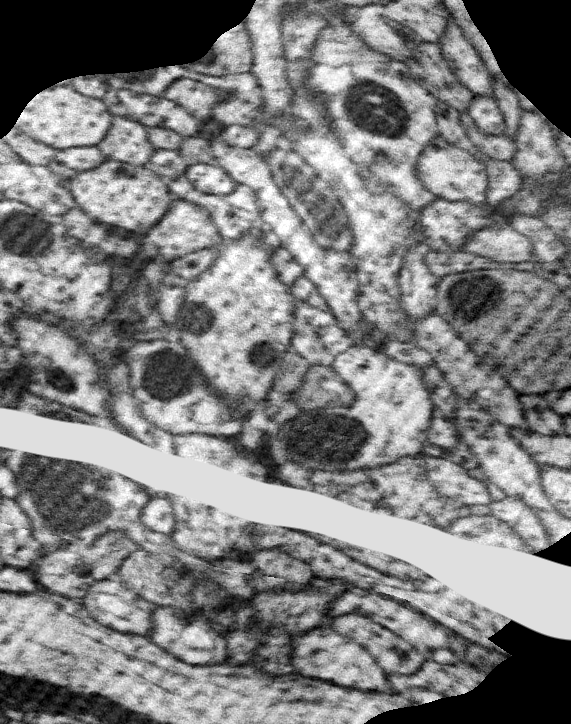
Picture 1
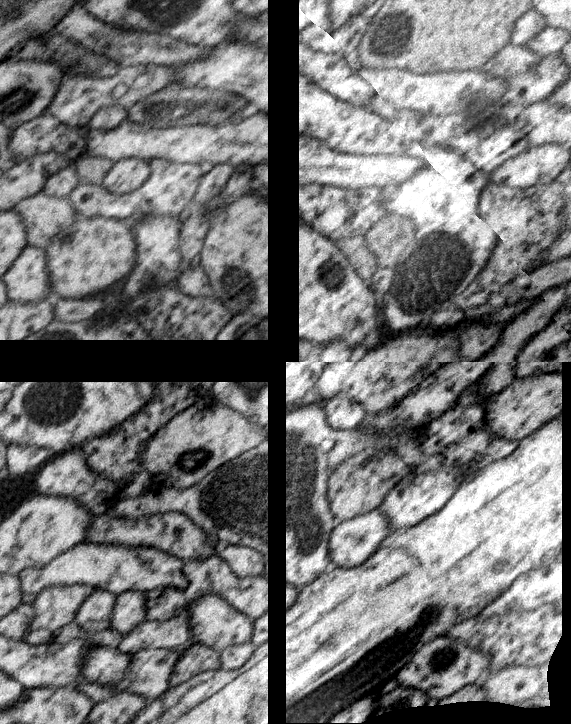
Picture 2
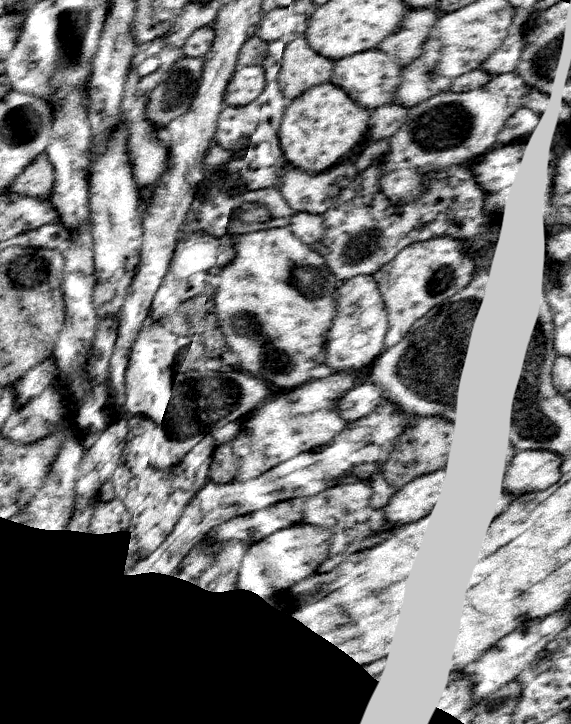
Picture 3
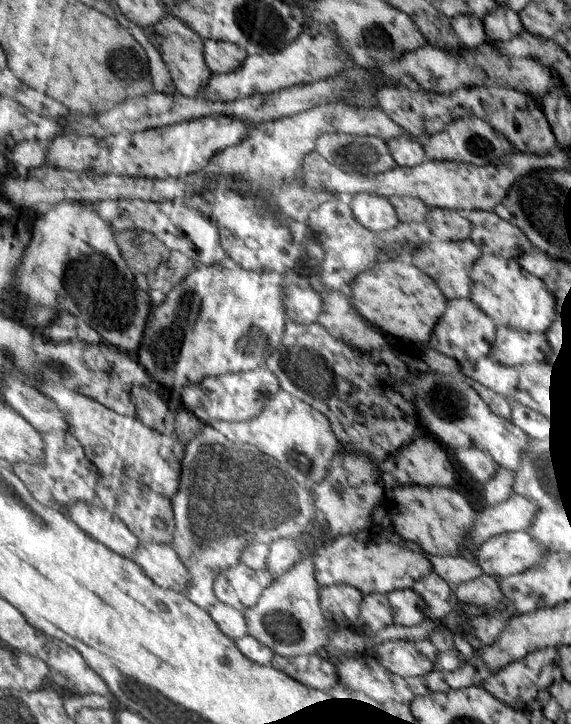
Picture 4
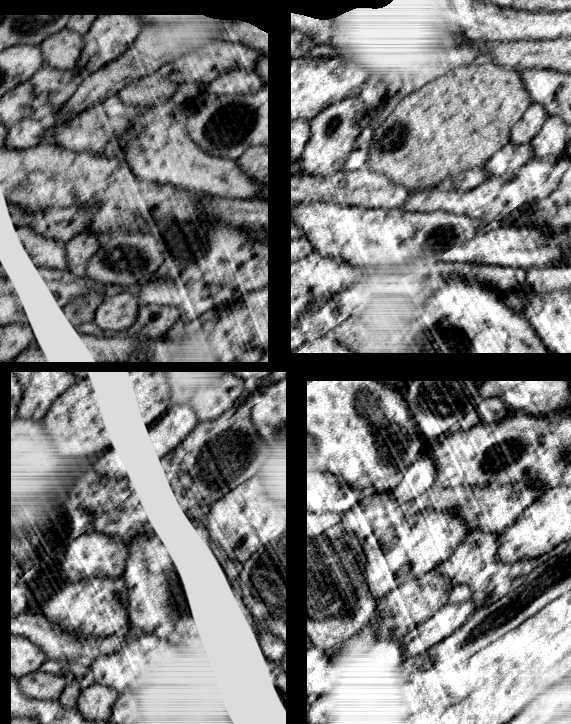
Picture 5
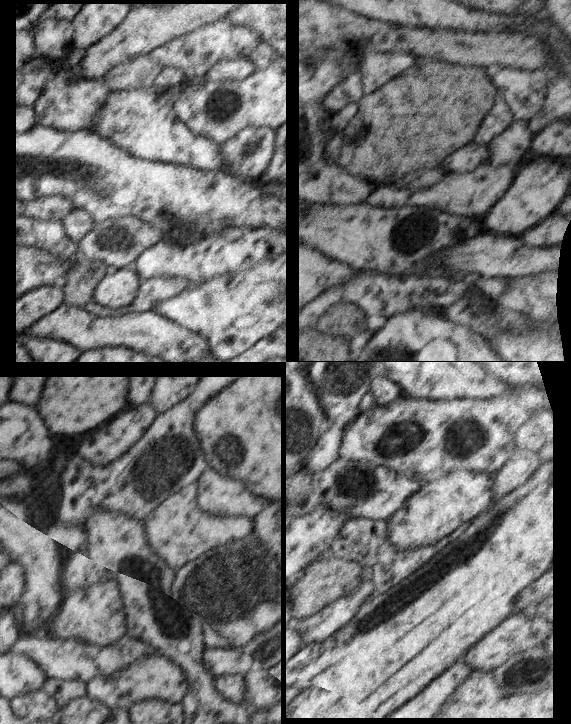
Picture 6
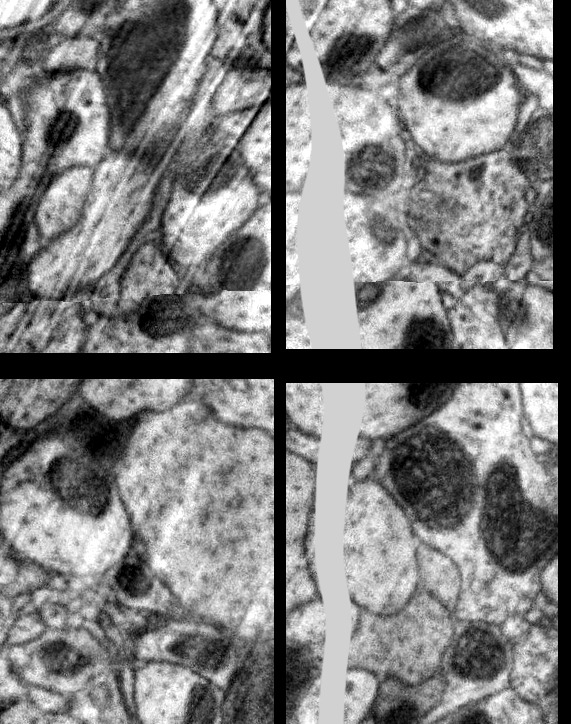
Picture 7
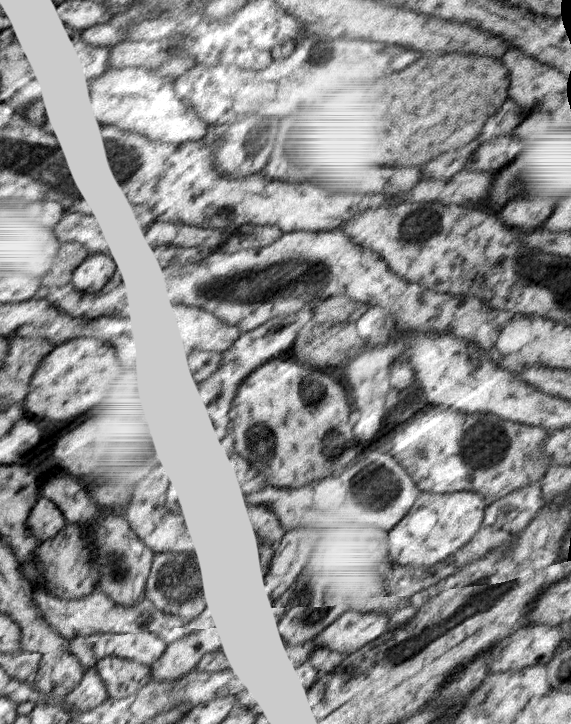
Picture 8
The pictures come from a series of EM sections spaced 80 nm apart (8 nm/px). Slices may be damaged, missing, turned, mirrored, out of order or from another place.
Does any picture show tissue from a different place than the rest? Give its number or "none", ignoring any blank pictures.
7

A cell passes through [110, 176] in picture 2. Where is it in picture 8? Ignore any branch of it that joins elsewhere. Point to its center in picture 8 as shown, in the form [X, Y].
[90, 277]

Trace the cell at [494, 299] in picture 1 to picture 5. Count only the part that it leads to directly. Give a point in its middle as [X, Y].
[455, 122]

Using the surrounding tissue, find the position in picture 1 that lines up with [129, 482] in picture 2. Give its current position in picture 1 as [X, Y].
[7, 344]

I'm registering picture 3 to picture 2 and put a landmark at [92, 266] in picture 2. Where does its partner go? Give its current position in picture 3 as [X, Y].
[332, 125]

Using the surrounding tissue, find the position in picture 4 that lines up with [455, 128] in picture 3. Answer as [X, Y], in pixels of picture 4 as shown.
[451, 412]

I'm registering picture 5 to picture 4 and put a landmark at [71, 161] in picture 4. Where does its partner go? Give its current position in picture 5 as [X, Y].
[439, 239]

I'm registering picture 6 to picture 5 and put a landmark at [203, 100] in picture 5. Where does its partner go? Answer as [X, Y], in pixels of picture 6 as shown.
[195, 81]

